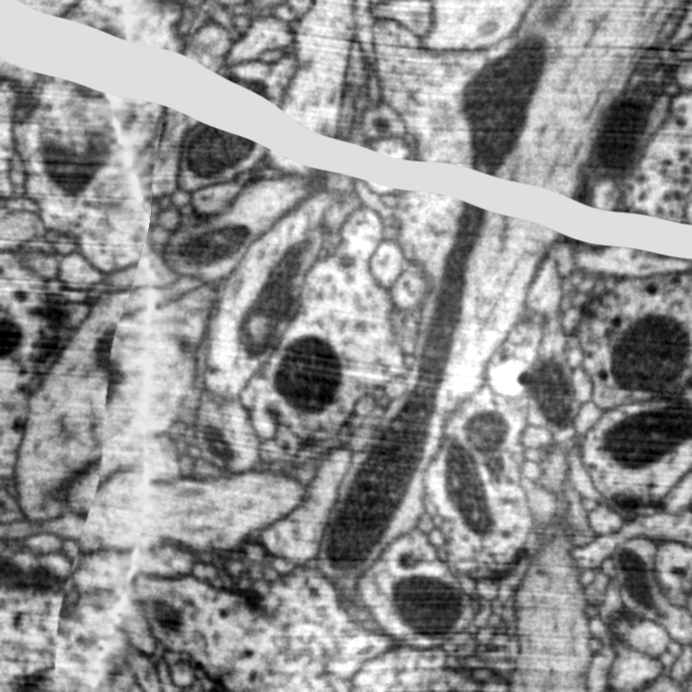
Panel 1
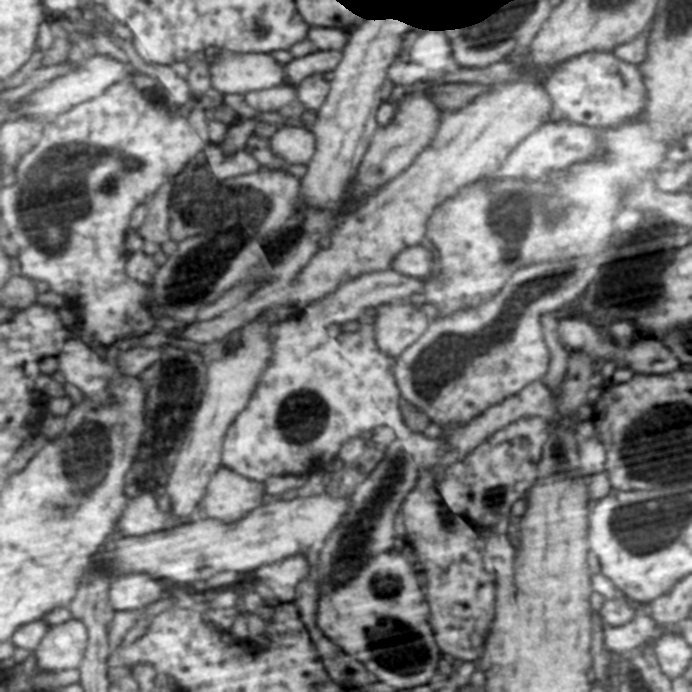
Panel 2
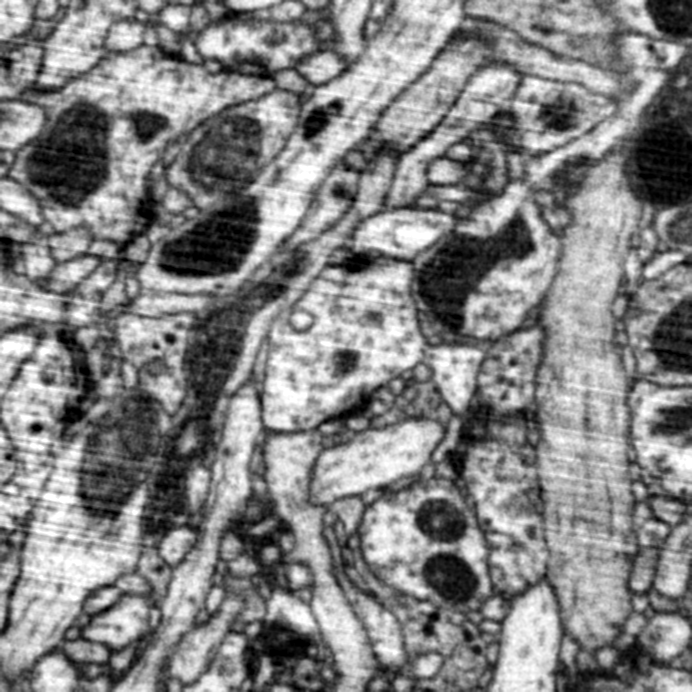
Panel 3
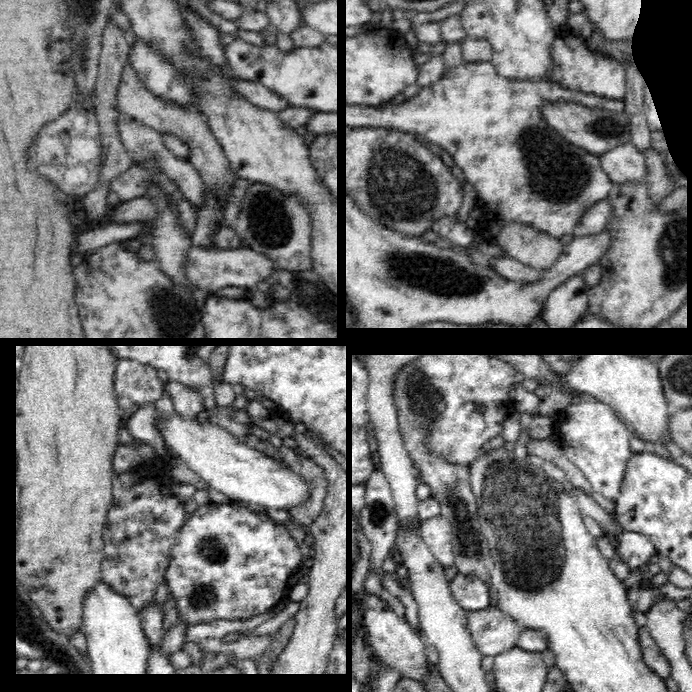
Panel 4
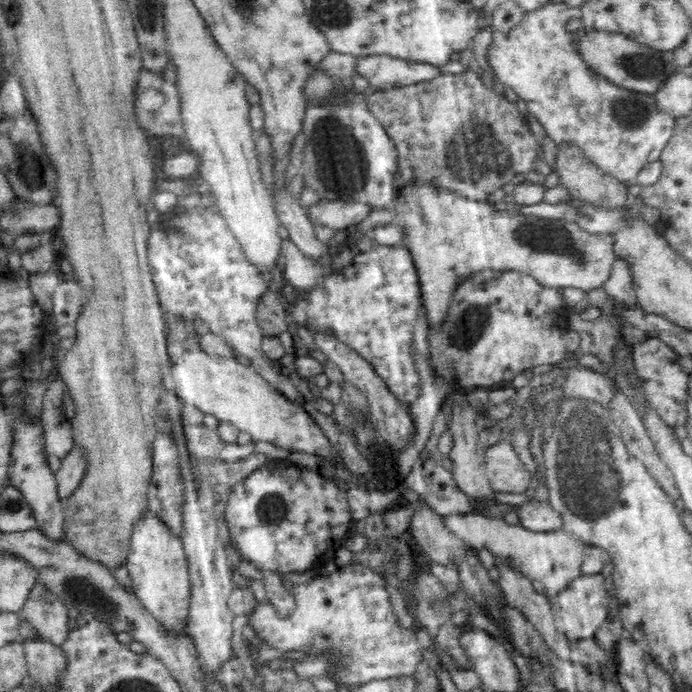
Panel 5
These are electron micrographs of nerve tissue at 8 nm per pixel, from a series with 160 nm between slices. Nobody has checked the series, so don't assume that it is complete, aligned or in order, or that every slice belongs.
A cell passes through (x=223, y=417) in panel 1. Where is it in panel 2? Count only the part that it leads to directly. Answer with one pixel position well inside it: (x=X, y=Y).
(x=228, y=496)

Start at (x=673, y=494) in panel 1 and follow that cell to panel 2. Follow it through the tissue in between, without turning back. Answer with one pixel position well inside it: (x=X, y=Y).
(x=673, y=607)

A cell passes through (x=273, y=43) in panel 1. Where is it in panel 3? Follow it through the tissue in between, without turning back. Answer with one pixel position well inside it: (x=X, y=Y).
(x=317, y=69)

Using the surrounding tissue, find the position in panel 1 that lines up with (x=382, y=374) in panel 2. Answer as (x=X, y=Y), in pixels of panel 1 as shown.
(x=370, y=293)

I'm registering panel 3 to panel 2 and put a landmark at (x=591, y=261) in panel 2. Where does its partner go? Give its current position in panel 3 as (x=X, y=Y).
(x=602, y=158)

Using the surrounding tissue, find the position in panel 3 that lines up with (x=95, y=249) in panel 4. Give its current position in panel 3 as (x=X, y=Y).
(x=517, y=210)

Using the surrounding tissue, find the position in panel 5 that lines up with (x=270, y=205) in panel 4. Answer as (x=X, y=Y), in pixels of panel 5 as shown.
(x=339, y=152)

